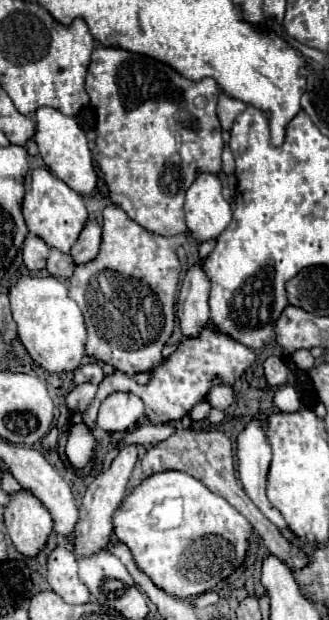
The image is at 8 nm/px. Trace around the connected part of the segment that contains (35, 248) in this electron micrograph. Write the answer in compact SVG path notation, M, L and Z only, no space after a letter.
M29 235L23 243L23 263L31 273L41 273L45 269L45 259L49 255L49 247L35 235Z

